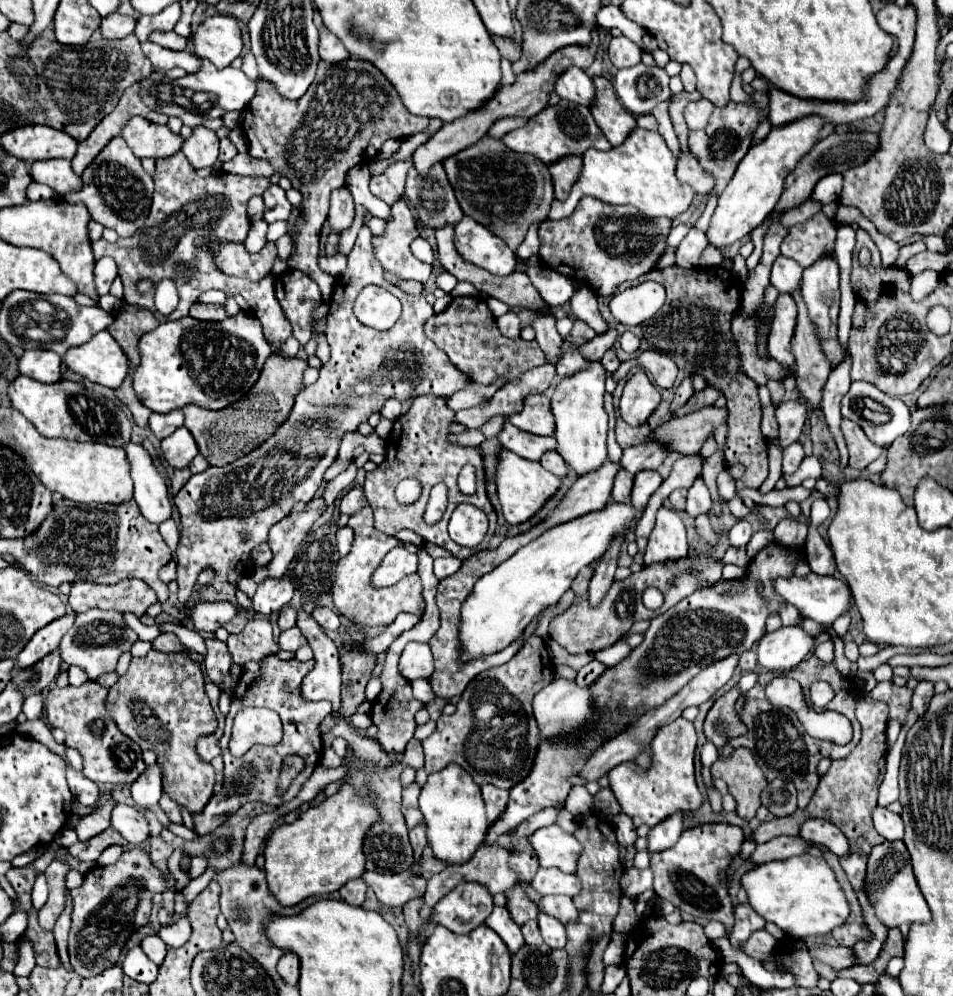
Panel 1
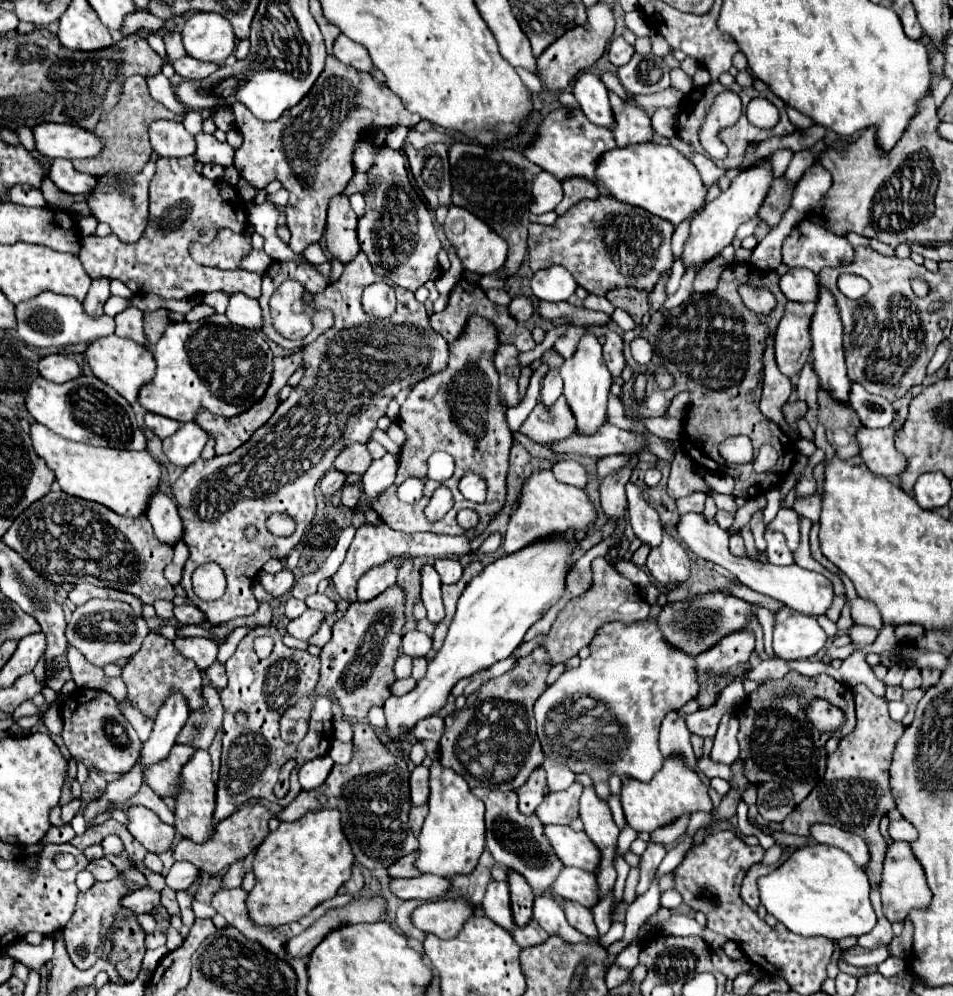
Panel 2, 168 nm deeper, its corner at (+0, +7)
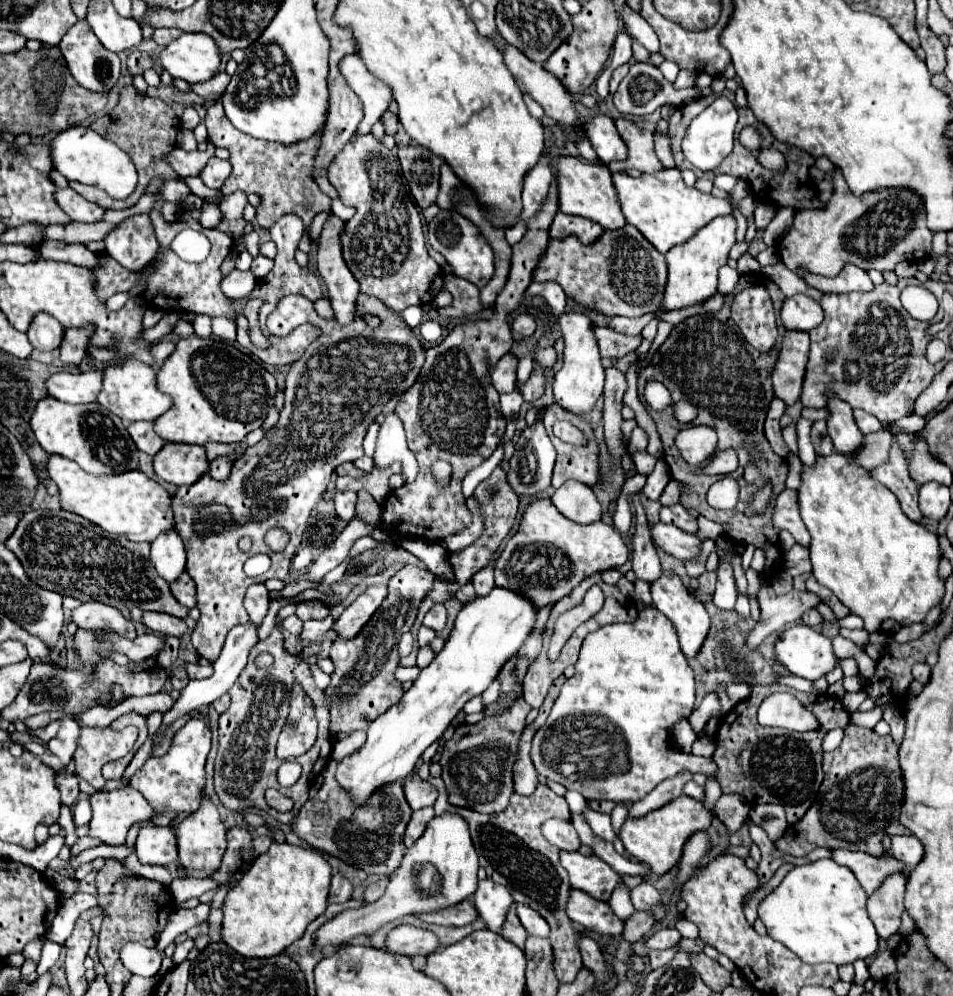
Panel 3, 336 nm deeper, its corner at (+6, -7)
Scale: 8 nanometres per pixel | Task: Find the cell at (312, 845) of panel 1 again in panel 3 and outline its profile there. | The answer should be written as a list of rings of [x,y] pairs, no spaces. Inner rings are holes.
[[[273,842],[269,852],[261,854],[225,896],[221,908],[223,942],[245,958],[269,958],[281,954],[301,938],[309,922],[325,912],[329,882],[331,866],[319,852]]]

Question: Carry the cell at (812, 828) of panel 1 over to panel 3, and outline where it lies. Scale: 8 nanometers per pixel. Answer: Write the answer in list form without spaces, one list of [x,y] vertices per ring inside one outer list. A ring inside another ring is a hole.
[[[833,850],[833,860],[851,868],[851,872],[857,876],[863,890],[871,896],[881,882],[891,874],[903,874],[907,876],[911,870],[899,862],[893,856],[871,856],[865,852],[849,852],[849,850]]]

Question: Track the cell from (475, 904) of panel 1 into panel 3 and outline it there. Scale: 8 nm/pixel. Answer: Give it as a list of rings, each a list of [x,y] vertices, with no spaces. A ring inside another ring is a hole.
[[[397,926],[393,928],[387,938],[385,938],[385,950],[393,954],[403,954],[403,956],[429,956],[433,954],[439,944],[437,936],[429,930],[415,928],[415,926]]]

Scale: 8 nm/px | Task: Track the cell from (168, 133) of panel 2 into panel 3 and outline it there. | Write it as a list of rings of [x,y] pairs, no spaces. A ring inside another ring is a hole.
[[[177,148],[169,154],[169,164],[173,166],[173,170],[181,176],[181,178],[187,178],[187,176],[199,176],[201,170],[205,168],[205,162],[211,158],[213,154],[209,154],[207,150],[205,152],[187,152],[183,148]]]

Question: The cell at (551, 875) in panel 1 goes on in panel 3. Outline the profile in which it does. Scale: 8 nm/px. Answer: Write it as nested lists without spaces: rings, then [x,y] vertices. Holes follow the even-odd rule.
[[[571,890],[567,902],[567,916],[591,932],[609,934],[609,936],[619,936],[625,924],[621,918],[613,914],[607,902],[595,900],[581,890]]]

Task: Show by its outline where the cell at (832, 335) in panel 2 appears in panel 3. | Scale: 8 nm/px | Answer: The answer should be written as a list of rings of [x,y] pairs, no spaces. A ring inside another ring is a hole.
[[[831,396],[827,408],[831,410],[831,418],[827,420],[827,428],[829,428],[829,436],[835,444],[835,450],[845,456],[857,454],[857,446],[861,446],[865,436],[861,434],[861,430],[855,424],[851,406],[847,402],[841,402],[835,396]]]

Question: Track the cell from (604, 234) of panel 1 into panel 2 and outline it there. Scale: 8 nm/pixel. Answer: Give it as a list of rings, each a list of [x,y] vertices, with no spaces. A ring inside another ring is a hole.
[[[611,196],[581,200],[551,226],[529,224],[531,270],[561,264],[573,274],[579,286],[597,296],[605,296],[607,290],[623,286],[635,286],[651,292],[659,276],[673,264],[673,230],[675,226],[669,220],[653,216],[643,208],[619,202]]]

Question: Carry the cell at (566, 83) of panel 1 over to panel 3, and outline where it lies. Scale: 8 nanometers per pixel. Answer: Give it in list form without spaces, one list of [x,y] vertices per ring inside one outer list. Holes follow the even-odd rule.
[[[597,114],[589,122],[585,122],[585,128],[587,128],[587,138],[589,138],[591,146],[595,148],[597,156],[603,164],[627,158],[627,146],[621,140],[621,136],[617,134],[615,122],[611,118]]]

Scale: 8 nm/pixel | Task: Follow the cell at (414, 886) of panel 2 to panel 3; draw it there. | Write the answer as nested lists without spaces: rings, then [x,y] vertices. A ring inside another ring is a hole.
[[[463,900],[461,904],[455,904],[451,908],[445,908],[441,912],[433,912],[433,914],[421,914],[421,920],[429,922],[429,924],[439,924],[439,926],[467,926],[475,920],[479,920],[479,914],[475,910],[475,906],[469,900]]]

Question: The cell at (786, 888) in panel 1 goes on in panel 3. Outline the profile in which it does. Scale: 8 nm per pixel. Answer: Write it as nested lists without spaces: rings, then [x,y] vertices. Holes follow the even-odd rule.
[[[817,860],[813,864],[795,866],[783,878],[783,882],[759,904],[759,918],[763,920],[767,934],[773,940],[783,942],[803,962],[807,964],[831,962],[843,966],[843,964],[853,964],[855,960],[865,960],[873,956],[879,948],[879,936],[875,932],[873,922],[867,916],[865,904],[867,904],[867,894],[849,868],[837,864],[835,860]]]

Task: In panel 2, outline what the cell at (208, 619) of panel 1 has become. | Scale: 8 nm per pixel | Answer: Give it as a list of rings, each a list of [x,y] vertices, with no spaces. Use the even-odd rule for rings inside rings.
[[[183,604],[183,606],[175,606],[175,618],[181,624],[203,624],[207,618],[203,616],[203,612],[199,612],[197,606],[193,604]]]

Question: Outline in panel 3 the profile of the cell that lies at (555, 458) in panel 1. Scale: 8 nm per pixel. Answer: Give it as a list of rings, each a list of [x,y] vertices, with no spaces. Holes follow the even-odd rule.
[[[577,480],[565,482],[559,490],[555,490],[551,500],[563,516],[571,518],[577,524],[593,524],[601,520],[603,512],[601,504],[595,498],[595,492]]]

